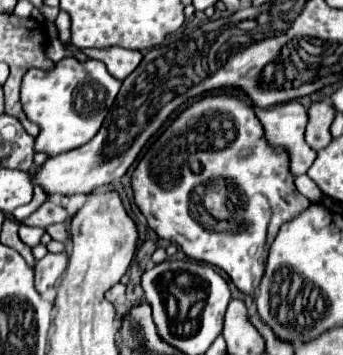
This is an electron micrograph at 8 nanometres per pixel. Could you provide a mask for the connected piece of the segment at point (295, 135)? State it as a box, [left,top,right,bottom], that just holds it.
[253,101,315,175]

